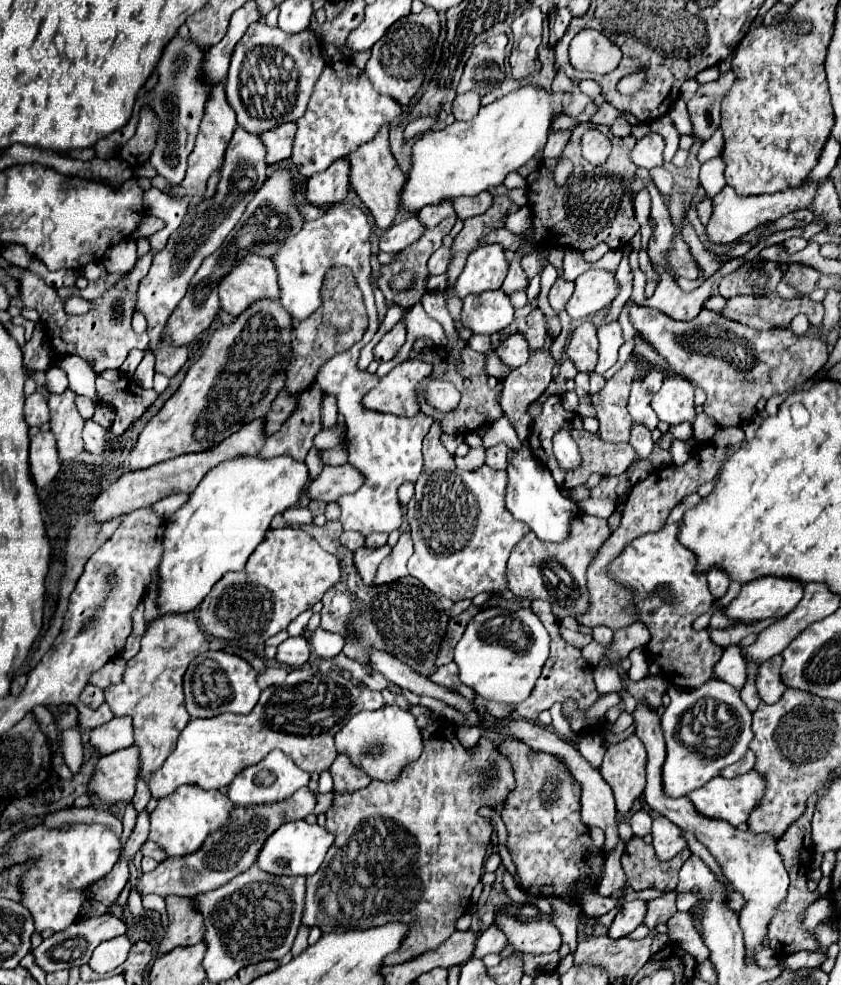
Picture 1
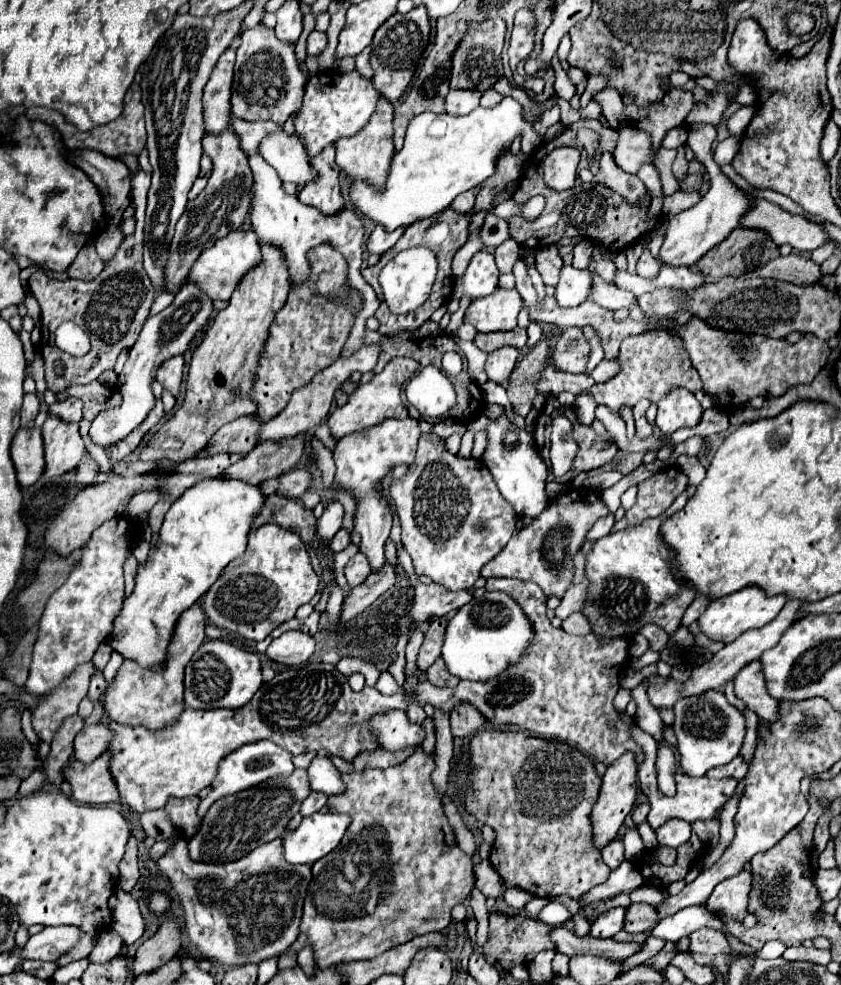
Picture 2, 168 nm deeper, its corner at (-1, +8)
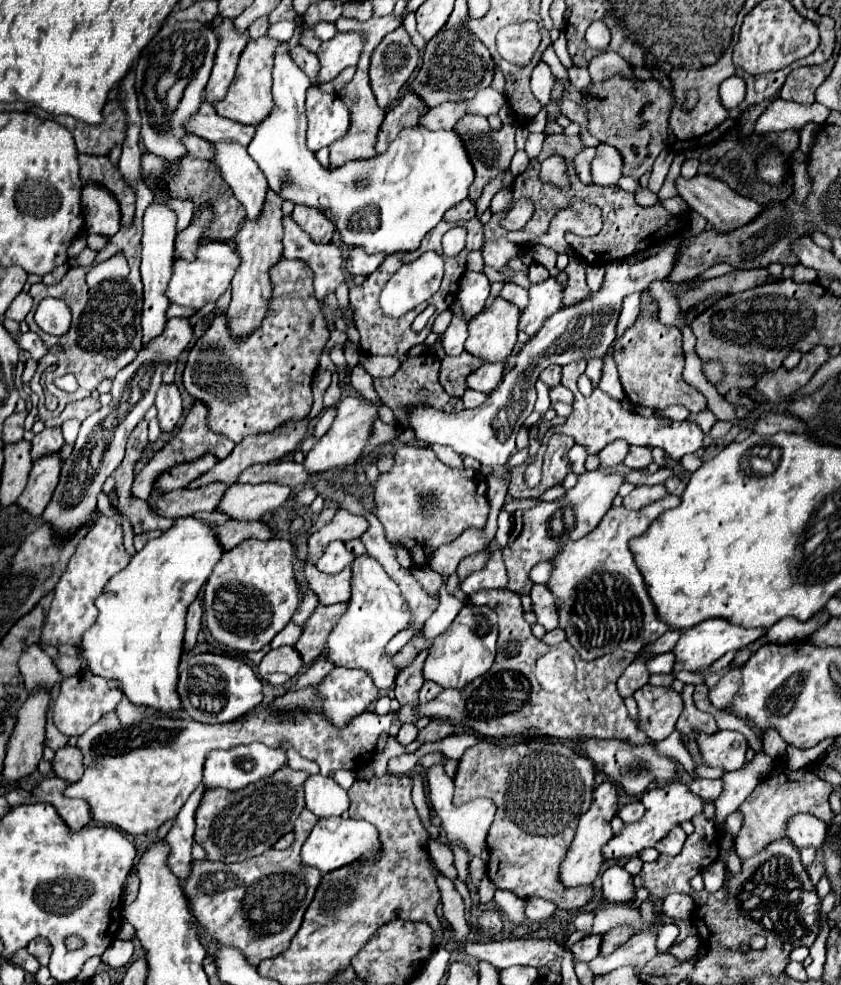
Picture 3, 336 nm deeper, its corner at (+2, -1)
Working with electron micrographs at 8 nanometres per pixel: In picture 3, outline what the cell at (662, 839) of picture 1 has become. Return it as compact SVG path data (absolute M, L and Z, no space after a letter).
M679 826L679 828L673 828L665 838L661 838L661 840L655 844L655 848L657 848L657 852L661 852L661 854L675 856L677 852L681 852L685 838L687 838L687 834L685 834L683 828Z

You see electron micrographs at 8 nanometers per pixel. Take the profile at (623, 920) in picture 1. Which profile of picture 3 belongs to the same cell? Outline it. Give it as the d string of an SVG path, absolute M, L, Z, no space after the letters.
M587 936L571 946L575 962L591 962L595 956L599 956L599 944L601 936Z

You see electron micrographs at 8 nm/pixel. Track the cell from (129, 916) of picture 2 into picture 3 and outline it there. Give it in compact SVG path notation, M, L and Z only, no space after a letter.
M116 938L113 939L111 948L101 956L101 960L103 960L103 964L107 964L111 968L121 968L121 966L129 964L131 956L133 956L133 944Z

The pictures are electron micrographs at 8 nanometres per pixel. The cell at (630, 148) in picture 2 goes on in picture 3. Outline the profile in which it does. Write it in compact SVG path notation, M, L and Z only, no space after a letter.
M599 144L597 154L591 160L591 180L597 186L615 186L621 178L623 158L609 144Z

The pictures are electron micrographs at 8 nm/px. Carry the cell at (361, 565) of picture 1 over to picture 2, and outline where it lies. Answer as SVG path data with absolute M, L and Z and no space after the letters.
M356 553L344 567L344 573L346 573L346 579L350 583L350 587L356 587L360 585L368 575L370 575L370 567L368 567L368 557L364 553Z

